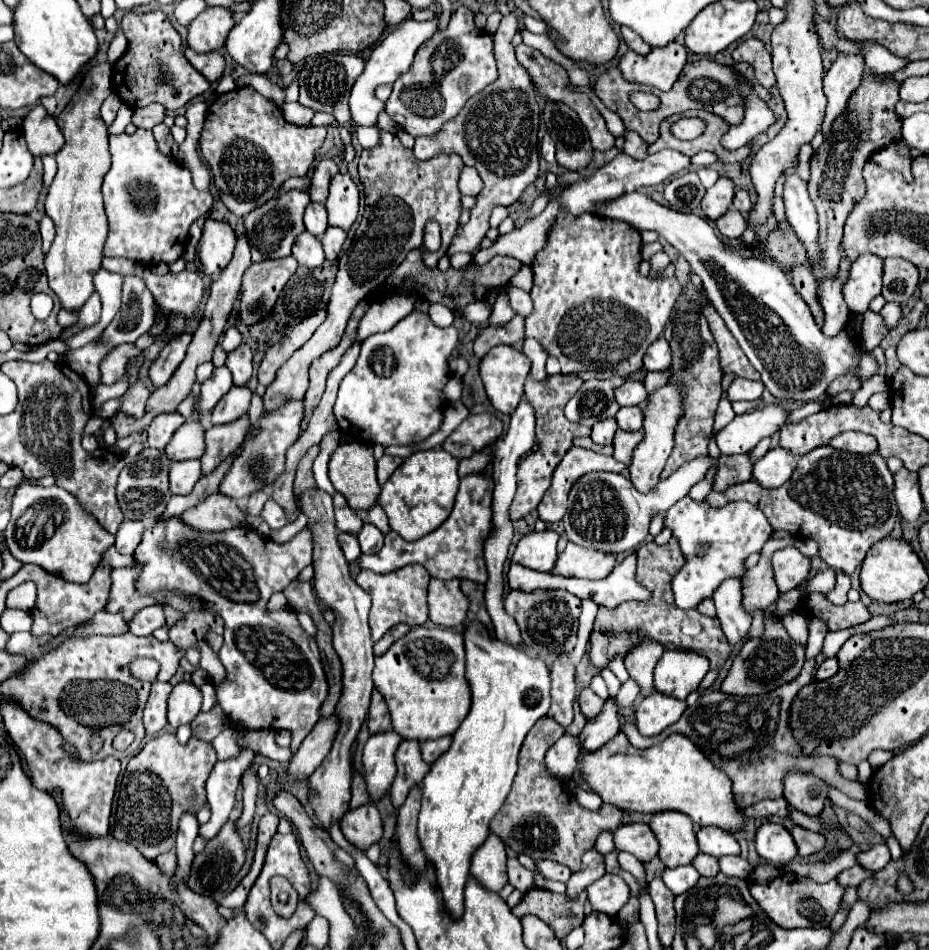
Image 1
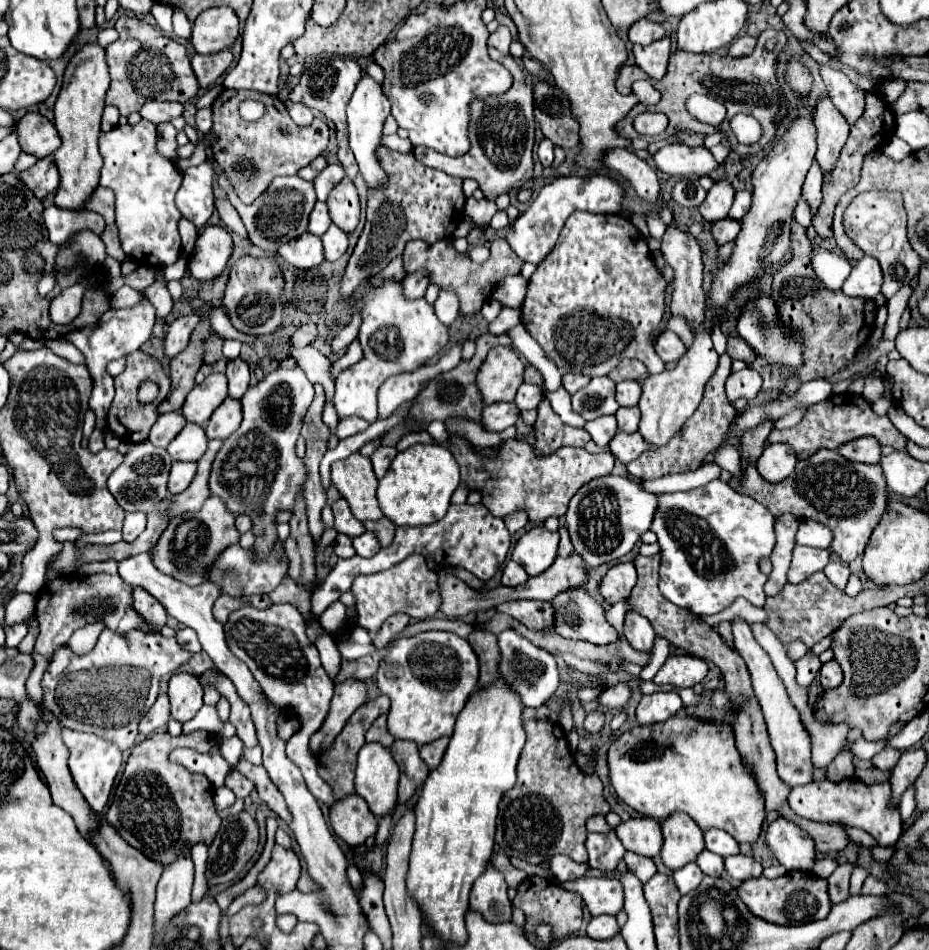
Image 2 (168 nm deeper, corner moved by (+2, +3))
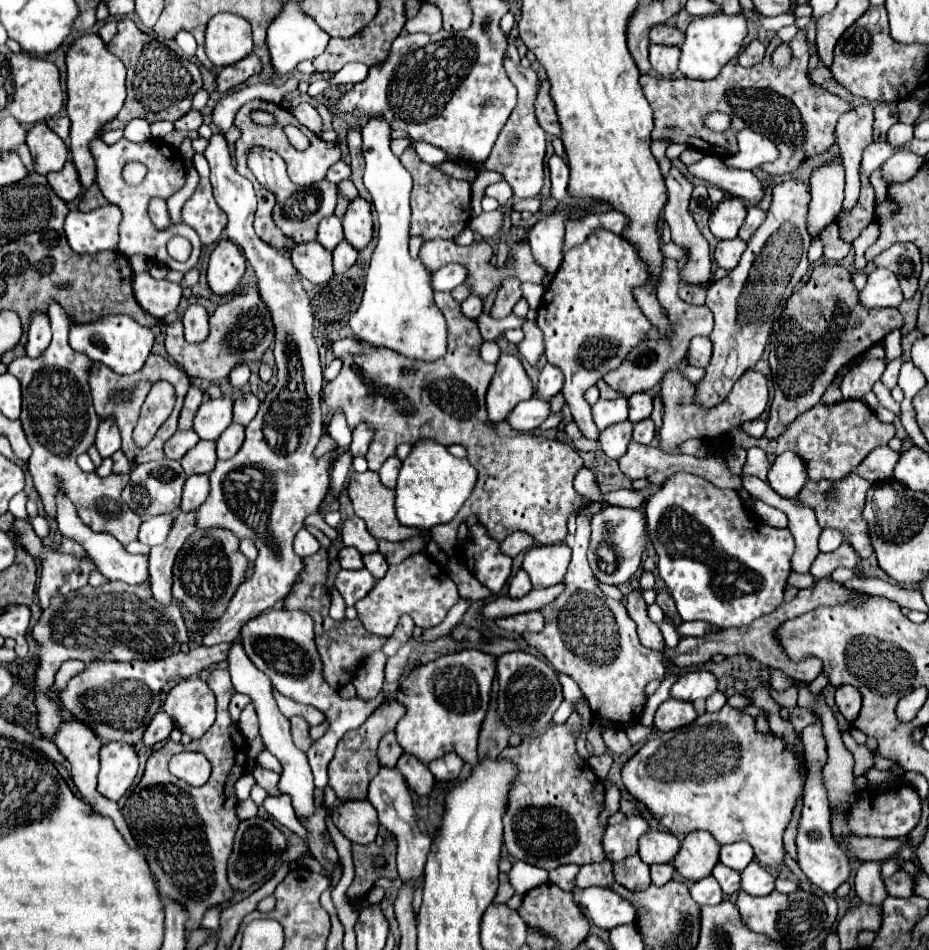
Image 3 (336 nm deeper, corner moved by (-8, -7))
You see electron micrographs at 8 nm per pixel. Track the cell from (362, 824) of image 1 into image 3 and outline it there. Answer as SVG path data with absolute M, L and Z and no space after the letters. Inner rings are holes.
M367 799L363 801L343 801L333 809L331 819L335 827L351 841L351 843L373 843L379 831L377 811L371 807Z

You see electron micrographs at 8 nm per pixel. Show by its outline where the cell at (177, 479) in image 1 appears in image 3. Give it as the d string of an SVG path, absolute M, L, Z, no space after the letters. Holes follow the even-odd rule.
M191 475L183 489L183 501L181 511L197 511L205 499L209 497L209 477L207 475Z

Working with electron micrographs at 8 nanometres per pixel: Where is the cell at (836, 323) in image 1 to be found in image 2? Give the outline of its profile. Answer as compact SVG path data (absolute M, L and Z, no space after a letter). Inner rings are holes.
M813 225L807 227L807 239L811 241L813 247L813 257L811 257L811 265L817 273L817 277L821 279L821 283L829 289L829 291L839 291L841 285L845 283L845 279L851 273L851 263L837 253L831 253L829 249L823 249L821 245L813 243L813 239L817 237L817 233L813 231Z

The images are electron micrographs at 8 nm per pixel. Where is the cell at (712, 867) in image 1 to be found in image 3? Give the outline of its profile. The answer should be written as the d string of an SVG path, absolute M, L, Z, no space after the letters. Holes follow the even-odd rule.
M717 863L713 869L713 877L717 879L717 883L721 885L725 895L731 895L735 891L741 889L741 875L729 867L725 867L723 863Z

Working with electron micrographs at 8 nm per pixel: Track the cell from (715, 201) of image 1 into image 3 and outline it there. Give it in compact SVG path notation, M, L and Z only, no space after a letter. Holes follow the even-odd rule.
M729 197L711 213L709 229L717 239L735 239L745 221L745 205L739 197Z

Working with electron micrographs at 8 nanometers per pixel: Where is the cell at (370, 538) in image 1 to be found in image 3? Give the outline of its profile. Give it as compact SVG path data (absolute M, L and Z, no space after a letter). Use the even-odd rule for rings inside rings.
M379 553L363 555L363 563L365 563L365 567L371 571L371 575L373 575L375 579L381 579L381 577L387 573L387 561L385 561L383 555L379 555Z

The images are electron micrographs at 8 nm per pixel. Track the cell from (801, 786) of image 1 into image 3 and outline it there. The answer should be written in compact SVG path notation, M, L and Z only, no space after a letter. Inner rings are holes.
M771 671L771 685L773 685L773 689L777 689L777 691L783 691L783 689L787 689L787 687L791 687L791 679L787 677L787 675L783 675L781 671Z

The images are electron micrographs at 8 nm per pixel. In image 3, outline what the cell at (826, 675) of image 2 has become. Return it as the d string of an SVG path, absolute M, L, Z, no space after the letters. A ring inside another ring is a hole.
M841 685L835 693L835 701L837 701L837 707L839 711L843 713L843 717L847 719L849 727L853 727L853 721L857 719L859 715L859 709L861 709L861 693L851 687L851 685Z

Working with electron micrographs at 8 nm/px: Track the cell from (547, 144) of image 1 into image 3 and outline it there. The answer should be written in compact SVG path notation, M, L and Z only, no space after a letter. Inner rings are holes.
M553 155L549 159L549 171L551 171L551 197L561 201L569 185L569 165L559 155Z

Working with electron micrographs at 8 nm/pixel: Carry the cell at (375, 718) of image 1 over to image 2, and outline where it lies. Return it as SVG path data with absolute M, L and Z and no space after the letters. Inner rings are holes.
M379 715L379 717L373 721L373 725L371 725L371 729L367 731L365 739L367 739L367 741L379 741L379 743L383 743L385 747L391 747L391 743L395 741L395 737L393 737L393 735L389 733L389 729L387 729L387 715Z

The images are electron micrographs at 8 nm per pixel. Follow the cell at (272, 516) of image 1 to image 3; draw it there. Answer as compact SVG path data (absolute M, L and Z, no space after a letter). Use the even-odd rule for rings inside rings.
M301 529L297 535L295 535L295 553L299 557L309 557L309 555L315 555L319 551L319 541L307 531L307 529Z

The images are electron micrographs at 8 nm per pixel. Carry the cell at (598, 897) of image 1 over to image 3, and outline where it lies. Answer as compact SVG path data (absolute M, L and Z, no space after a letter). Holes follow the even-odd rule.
M575 887L573 899L575 899L575 903L579 903L583 907L583 913L587 915L587 919L601 929L611 931L617 925L635 921L635 909L631 907L631 903L627 903L621 895L617 895L611 889Z

